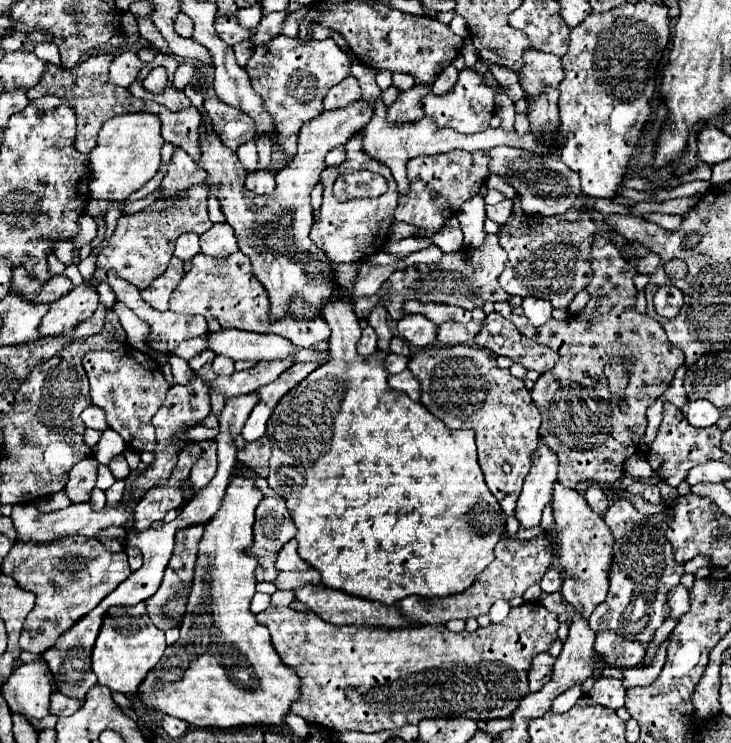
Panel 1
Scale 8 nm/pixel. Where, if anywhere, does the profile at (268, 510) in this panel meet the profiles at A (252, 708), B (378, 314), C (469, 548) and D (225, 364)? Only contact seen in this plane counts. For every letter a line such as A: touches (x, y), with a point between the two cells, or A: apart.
A: touches (253, 525)
B: apart
C: touches (285, 504)
D: apart

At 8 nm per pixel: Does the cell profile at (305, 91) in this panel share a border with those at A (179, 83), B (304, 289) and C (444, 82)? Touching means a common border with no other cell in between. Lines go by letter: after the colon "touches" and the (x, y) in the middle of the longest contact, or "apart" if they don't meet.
A: apart
B: touches (300, 130)
C: apart

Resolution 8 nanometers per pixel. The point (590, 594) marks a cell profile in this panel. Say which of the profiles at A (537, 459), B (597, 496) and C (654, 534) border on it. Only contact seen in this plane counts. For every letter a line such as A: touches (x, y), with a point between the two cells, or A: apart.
A: touches (553, 491)
B: touches (590, 506)
C: touches (614, 540)

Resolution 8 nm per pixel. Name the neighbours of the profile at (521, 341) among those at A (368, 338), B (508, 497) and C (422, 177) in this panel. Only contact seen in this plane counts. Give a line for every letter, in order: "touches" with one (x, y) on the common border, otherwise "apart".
A: apart
B: touches (485, 348)
C: apart

